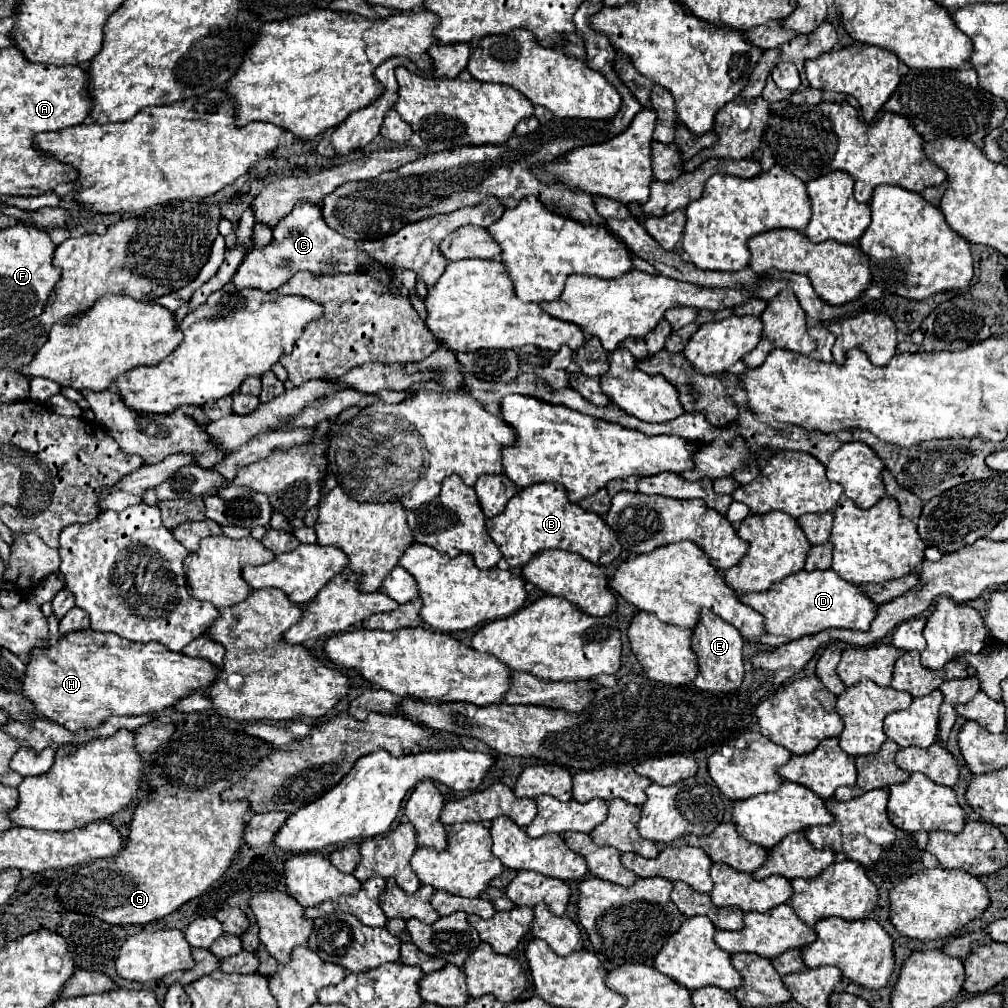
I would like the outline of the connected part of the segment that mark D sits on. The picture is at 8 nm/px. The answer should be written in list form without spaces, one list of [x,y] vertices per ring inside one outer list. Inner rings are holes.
[[[801,570],[765,592],[753,592],[739,596],[741,602],[757,610],[765,618],[765,630],[769,634],[787,636],[791,640],[807,634],[817,634],[827,628],[849,628],[867,632],[879,606],[857,584],[845,582],[835,570]]]

